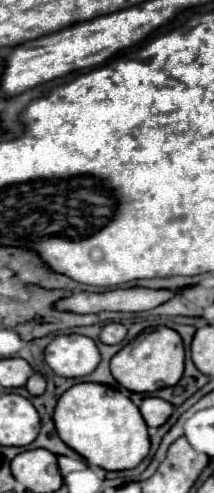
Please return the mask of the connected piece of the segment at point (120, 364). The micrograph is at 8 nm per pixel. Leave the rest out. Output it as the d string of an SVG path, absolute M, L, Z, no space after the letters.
M158 327L138 339L130 341L122 351L118 351L110 361L110 371L114 379L128 391L152 393L162 387L172 387L180 381L184 373L184 345L176 331L168 327Z

